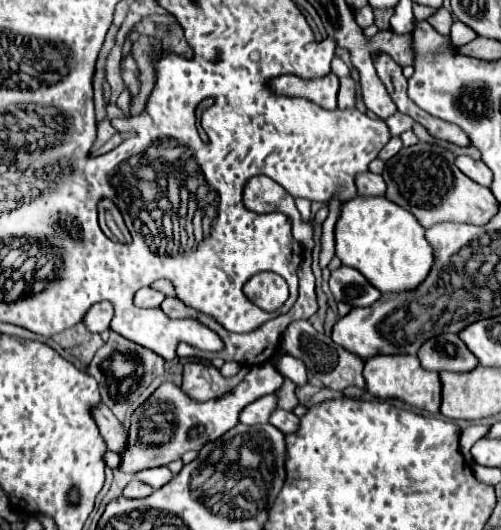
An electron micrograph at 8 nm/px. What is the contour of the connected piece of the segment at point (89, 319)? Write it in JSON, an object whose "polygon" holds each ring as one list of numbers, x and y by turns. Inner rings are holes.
{"polygon":[[98,302,86,312,82,322,90,332,100,334,100,332,110,328,110,320,112,320,112,304,110,302]]}

